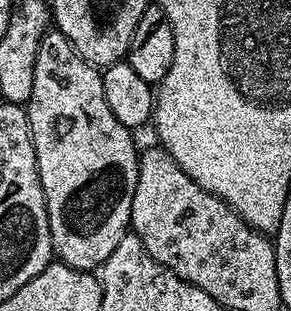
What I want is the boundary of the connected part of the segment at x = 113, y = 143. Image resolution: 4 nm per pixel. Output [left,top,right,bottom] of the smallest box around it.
[26,29,140,272]

